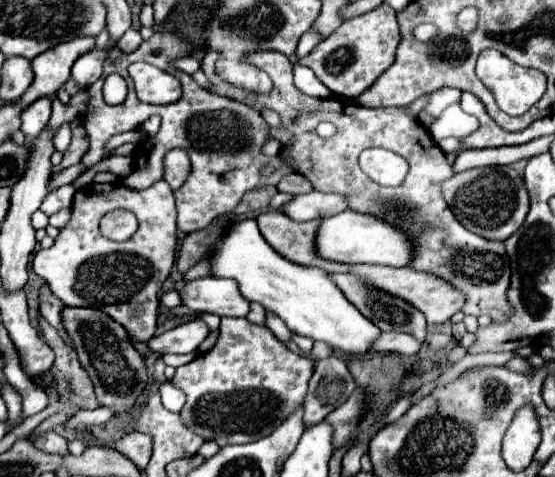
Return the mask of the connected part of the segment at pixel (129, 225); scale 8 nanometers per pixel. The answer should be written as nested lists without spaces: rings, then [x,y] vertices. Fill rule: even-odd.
[[[118,209],[107,213],[100,221],[100,230],[103,236],[114,241],[125,241],[137,231],[138,222],[135,215],[128,210]],[[118,226],[118,227],[109,227]]]

